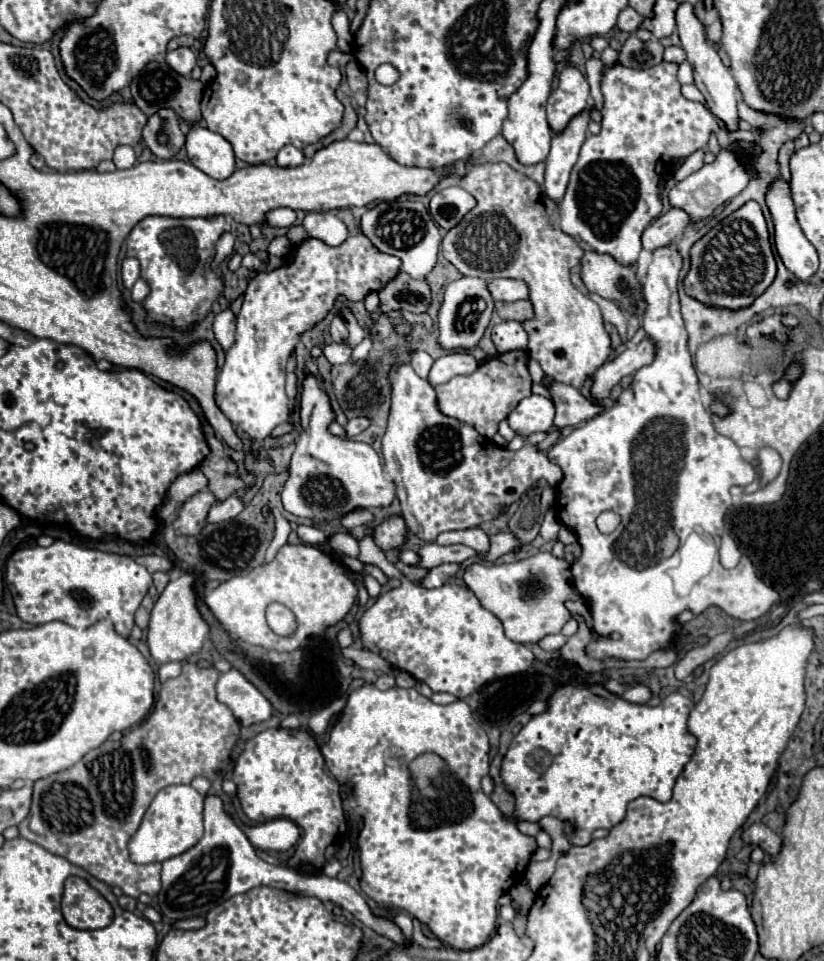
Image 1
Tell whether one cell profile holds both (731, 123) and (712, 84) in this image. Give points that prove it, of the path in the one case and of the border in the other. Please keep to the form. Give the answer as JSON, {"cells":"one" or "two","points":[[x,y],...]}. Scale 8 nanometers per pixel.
{"cells":"one","points":[[723,104]]}

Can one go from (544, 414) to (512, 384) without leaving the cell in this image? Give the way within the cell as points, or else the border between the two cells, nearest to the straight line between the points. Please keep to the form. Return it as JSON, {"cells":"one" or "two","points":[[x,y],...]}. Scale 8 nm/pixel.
{"cells":"two","points":[[507,420],[512,409],[515,409],[522,399],[533,394]]}

